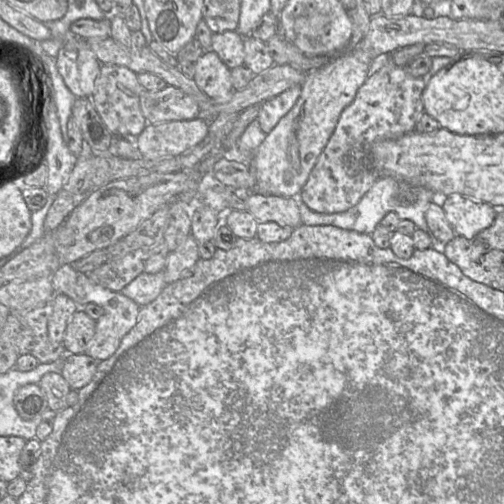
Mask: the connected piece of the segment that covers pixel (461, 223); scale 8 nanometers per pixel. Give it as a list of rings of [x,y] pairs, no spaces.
[[[452,193],[444,197],[443,210],[455,235],[471,239],[488,228],[496,217],[493,206]]]

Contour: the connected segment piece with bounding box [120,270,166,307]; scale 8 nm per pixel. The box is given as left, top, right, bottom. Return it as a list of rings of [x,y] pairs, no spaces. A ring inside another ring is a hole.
[[[164,270],[154,274],[143,271],[127,284],[120,293],[143,307],[152,302],[165,286]]]

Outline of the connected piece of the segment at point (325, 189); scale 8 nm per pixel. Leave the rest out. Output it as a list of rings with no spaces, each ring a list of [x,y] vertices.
[[[390,58],[378,71],[370,73],[354,100],[342,111],[335,130],[298,195],[298,200],[319,213],[340,213],[355,206],[379,178],[372,167],[372,149],[378,142],[394,140],[414,131],[417,121],[424,113],[422,93],[425,86],[426,76],[415,78],[405,67],[396,66]]]

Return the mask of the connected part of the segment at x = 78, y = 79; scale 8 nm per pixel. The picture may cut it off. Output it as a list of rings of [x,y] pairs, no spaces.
[[[71,35],[56,56],[56,66],[67,88],[75,97],[90,97],[101,63],[88,41]]]

